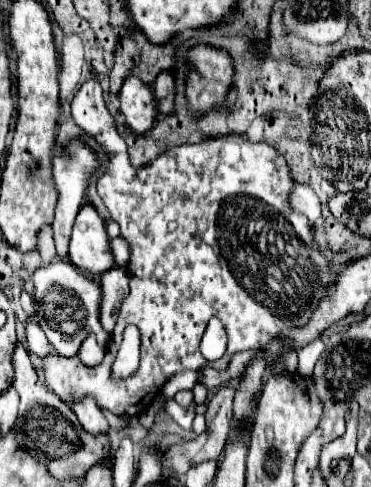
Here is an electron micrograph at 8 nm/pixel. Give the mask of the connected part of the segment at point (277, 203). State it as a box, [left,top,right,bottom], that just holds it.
[40,79,332,417]

